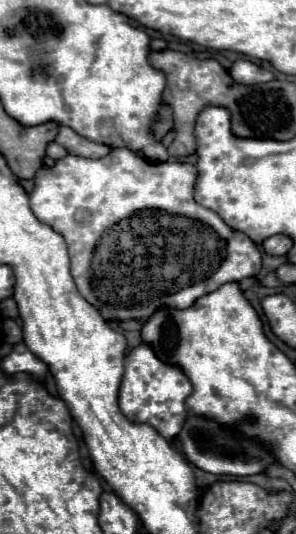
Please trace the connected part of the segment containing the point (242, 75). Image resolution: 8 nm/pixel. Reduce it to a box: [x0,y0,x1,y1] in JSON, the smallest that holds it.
[230,59,274,85]

